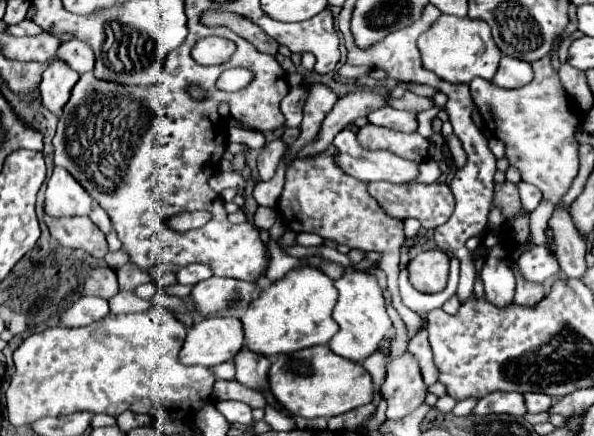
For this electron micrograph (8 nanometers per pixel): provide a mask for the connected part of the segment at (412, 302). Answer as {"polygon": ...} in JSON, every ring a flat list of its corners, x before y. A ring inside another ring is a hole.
{"polygon":[[456,258,450,260,448,286,446,286,442,292,436,292,436,294,422,294,422,292,414,290,412,284,408,282,406,270,402,270,402,272,400,272,400,296,402,296,402,302,404,302,410,310,414,310,414,312,418,312,418,314,428,314,428,312,440,308,440,306,442,306,446,300,450,300,450,298,454,296,454,292,456,292,458,270,460,270,458,264,460,264,460,262,458,262]]}

